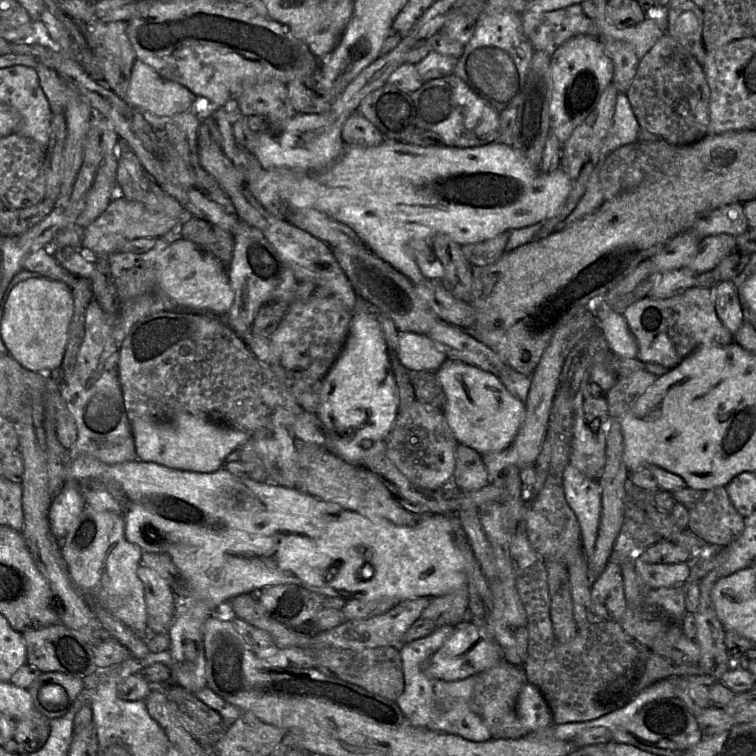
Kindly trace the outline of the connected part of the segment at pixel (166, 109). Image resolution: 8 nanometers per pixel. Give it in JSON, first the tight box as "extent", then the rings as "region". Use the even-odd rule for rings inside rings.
{"extent":[126,58,198,117],"region":[[[136,58],[126,102],[158,117],[172,117],[193,109],[198,98],[179,83],[161,77],[152,67]]]}

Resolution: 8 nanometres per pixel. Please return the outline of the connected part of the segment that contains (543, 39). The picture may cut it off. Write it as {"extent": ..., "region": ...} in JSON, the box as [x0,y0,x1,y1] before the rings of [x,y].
{"extent":[521,3,597,56],"region":[[[580,3],[554,11],[525,12],[521,14],[521,21],[533,51],[543,51],[550,56],[575,36],[597,36],[594,20],[584,14]]]}

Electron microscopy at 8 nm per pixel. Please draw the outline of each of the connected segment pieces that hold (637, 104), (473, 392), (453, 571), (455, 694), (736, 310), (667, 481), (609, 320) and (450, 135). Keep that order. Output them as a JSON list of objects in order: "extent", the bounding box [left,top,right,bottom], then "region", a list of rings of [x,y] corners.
[{"extent":[626,34,710,146],"region":[[[670,34],[660,37],[640,59],[626,95],[641,129],[676,146],[701,140],[709,125],[710,88],[702,66]]]},{"extent":[435,358,526,455],"region":[[[446,358],[435,374],[446,398],[442,413],[458,443],[481,455],[511,446],[523,423],[526,404],[514,397],[497,375],[451,358]]]},{"extent":[67,455,475,694],"region":[[[74,455],[67,466],[67,483],[74,484],[83,495],[86,507],[98,511],[106,511],[120,516],[125,523],[125,536],[128,541],[138,546],[143,552],[161,553],[161,548],[156,546],[156,537],[152,529],[156,529],[164,540],[164,546],[179,571],[179,576],[188,583],[192,589],[192,595],[175,595],[175,617],[168,630],[170,645],[168,652],[172,657],[172,682],[196,694],[207,686],[206,680],[206,655],[203,639],[203,627],[205,621],[218,613],[219,607],[242,594],[256,594],[261,589],[286,583],[300,583],[307,589],[316,592],[326,598],[342,597],[346,599],[378,600],[384,597],[399,600],[410,600],[419,597],[437,597],[450,594],[467,584],[467,562],[473,562],[475,558],[468,536],[456,515],[424,515],[423,519],[415,526],[398,526],[392,523],[375,522],[357,512],[346,510],[333,502],[325,501],[309,495],[298,489],[284,488],[275,484],[253,481],[238,477],[225,469],[212,473],[199,473],[171,469],[152,462],[143,462],[138,459],[119,464],[105,464],[96,458],[87,455]]]},{"extent":[396,626,493,742],"region":[[[454,626],[439,627],[430,635],[399,646],[403,663],[404,690],[396,703],[414,726],[458,735],[474,742],[485,742],[493,739],[491,733],[481,716],[471,708],[476,675],[462,680],[445,681],[431,678],[425,671],[427,661],[453,634],[455,629]]]},{"extent":[713,281,745,335],"region":[[[721,281],[713,287],[713,290],[717,315],[729,332],[734,335],[745,320],[737,282]]]},{"extent":[628,465,687,492],"region":[[[654,465],[629,472],[628,478],[636,486],[653,492],[656,490],[671,492],[687,487],[680,476]]]},{"extent":[600,311,638,358],"region":[[[614,311],[607,312],[600,321],[609,349],[618,357],[637,358],[638,346],[626,319]]]},{"extent":[409,74,500,148],"region":[[[455,74],[429,80],[409,95],[415,106],[415,126],[436,134],[441,145],[468,148],[486,145],[500,139],[500,112],[475,94]]]}]

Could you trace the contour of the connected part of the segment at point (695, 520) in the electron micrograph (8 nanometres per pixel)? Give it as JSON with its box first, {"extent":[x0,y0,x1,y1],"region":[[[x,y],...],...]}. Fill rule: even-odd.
{"extent":[688,486,745,548],"region":[[[724,486],[704,491],[703,497],[688,510],[688,519],[688,529],[713,548],[728,546],[745,528],[745,518],[731,503]]]}

